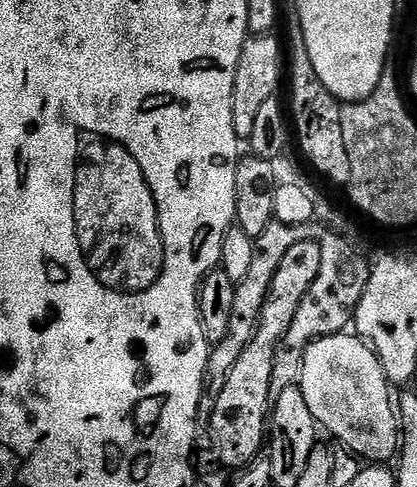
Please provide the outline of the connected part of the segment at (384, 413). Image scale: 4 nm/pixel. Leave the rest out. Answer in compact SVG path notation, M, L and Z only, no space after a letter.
M339 333L310 343L302 358L300 386L304 393L304 401L308 401L308 409L312 413L315 424L321 430L323 427L324 430L331 431L342 442L339 444L345 450L378 465L389 464L391 462L389 459L399 454L400 419L392 399L390 403L392 384L386 378L374 348L365 339L354 333Z

